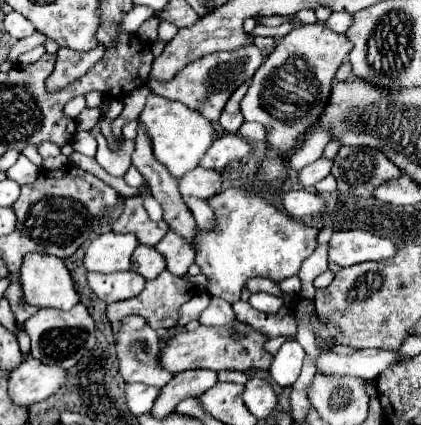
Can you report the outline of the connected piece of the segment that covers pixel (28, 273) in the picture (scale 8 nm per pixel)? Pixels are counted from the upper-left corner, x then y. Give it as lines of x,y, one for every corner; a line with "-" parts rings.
26,254
20,266
24,302
36,308
68,310
78,304
72,276
64,262
50,254

